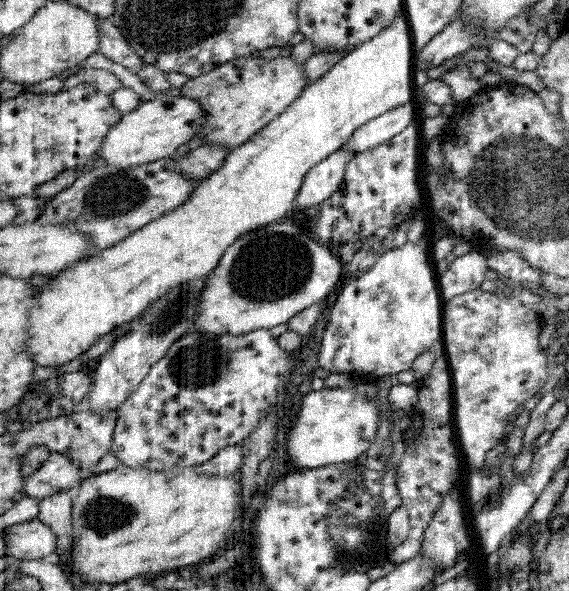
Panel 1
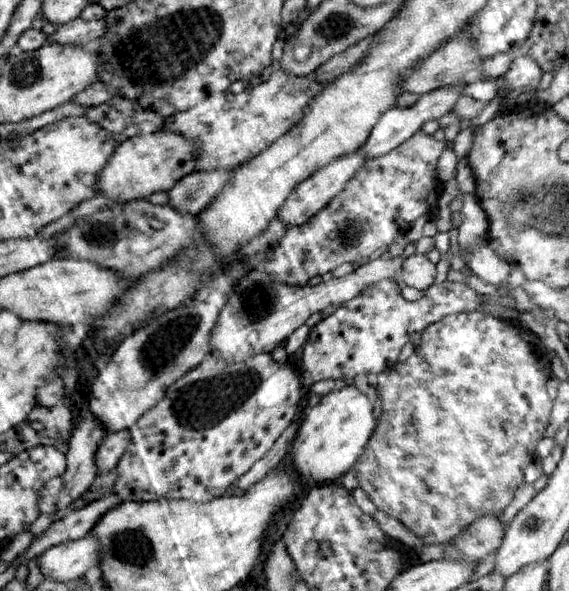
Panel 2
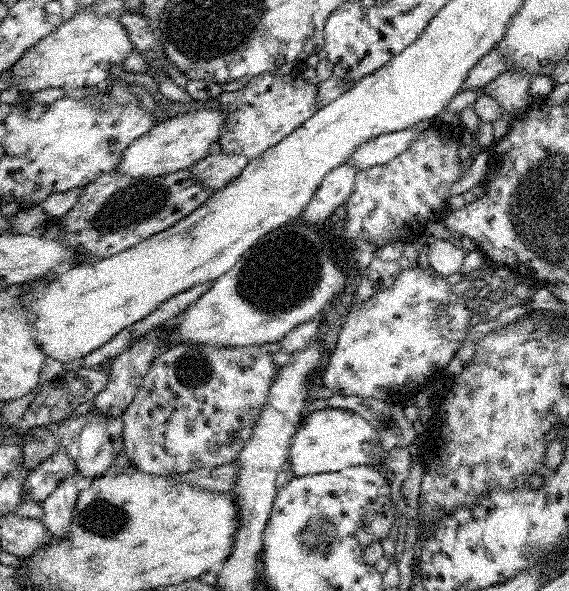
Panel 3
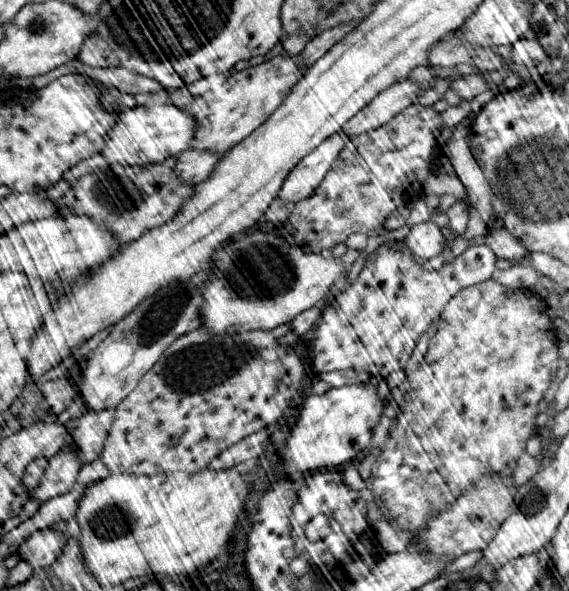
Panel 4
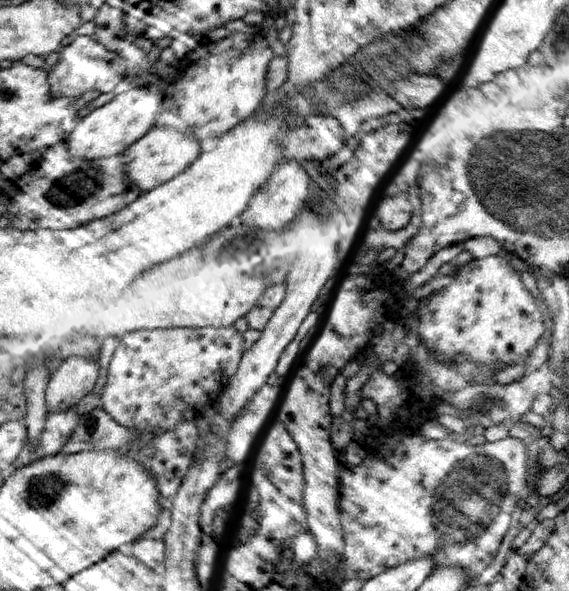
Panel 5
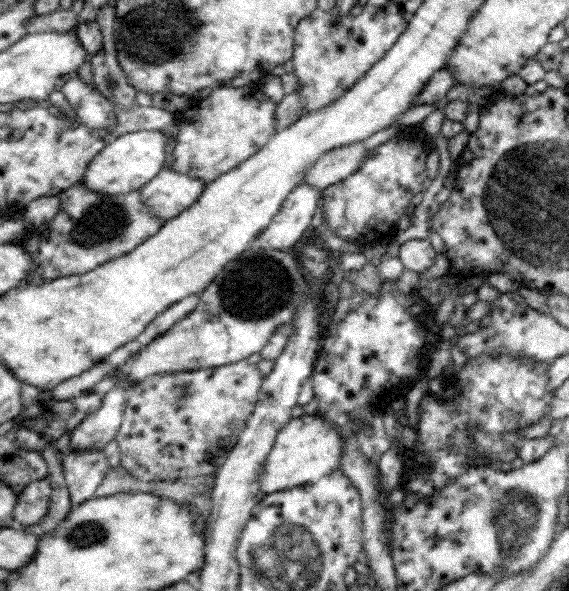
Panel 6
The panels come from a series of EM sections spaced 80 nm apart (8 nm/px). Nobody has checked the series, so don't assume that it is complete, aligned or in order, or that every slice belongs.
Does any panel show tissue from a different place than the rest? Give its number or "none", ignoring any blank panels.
none

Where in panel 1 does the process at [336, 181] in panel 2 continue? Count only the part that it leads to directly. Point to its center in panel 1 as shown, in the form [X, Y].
[320, 186]

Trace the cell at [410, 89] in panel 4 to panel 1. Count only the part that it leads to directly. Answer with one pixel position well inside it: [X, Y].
[387, 127]

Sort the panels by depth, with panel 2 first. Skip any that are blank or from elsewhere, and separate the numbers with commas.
2, 4, 1, 3, 6, 5

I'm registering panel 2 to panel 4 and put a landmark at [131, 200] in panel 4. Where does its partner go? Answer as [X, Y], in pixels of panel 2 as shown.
[110, 240]

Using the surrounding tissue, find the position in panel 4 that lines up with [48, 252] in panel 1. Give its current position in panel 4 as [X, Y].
[52, 250]

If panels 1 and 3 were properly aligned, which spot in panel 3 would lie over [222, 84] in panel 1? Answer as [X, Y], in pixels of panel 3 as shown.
[258, 92]

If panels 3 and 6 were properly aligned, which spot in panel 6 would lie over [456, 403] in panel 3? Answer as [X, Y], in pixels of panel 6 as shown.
[436, 410]

